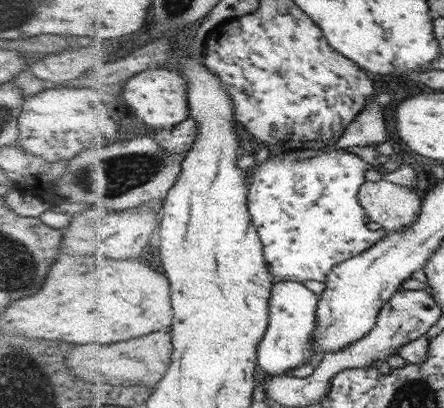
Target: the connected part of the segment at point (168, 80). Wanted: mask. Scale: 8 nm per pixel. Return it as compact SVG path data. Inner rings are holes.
M156 66L133 76L133 79L128 80L117 90L120 97L127 97L123 100L127 101L128 105L133 105L137 109L137 111L133 111L135 115L156 129L172 130L176 125L187 121L192 114L190 85L181 72ZM119 89L125 89L125 95Z

